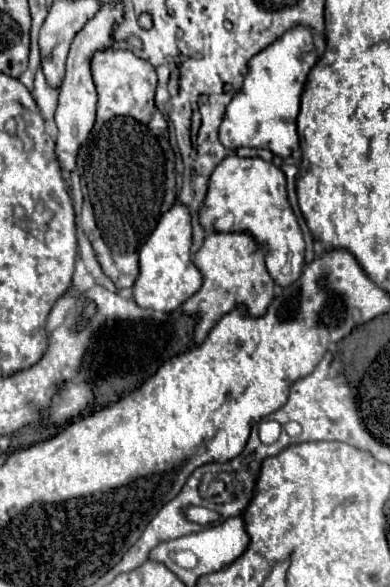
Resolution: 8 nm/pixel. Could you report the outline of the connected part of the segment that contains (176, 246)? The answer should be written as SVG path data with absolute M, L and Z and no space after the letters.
M174 204L158 222L152 236L140 250L140 274L134 282L132 296L140 308L152 308L162 312L172 312L194 296L202 286L202 274L192 264L192 224L190 212L184 204Z

